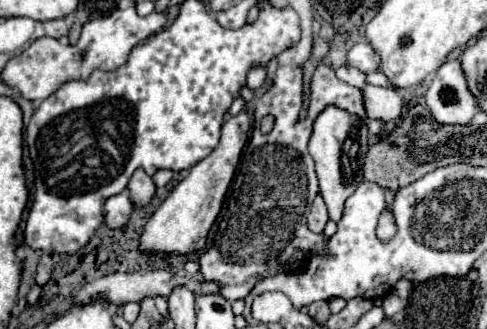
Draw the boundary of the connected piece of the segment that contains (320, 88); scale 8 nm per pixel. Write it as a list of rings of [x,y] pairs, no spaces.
[[[319,65],[313,81],[311,81],[311,99],[309,99],[309,113],[307,119],[301,121],[301,129],[299,131],[311,131],[313,123],[315,123],[315,115],[319,115],[319,111],[323,111],[323,107],[343,107],[343,111],[351,111],[351,115],[355,115],[357,119],[363,119],[363,123],[369,129],[371,137],[379,137],[385,131],[385,123],[383,121],[375,121],[371,117],[367,117],[365,107],[363,107],[363,95],[361,89],[347,85],[345,81],[341,81],[333,69],[329,69],[327,65]]]

